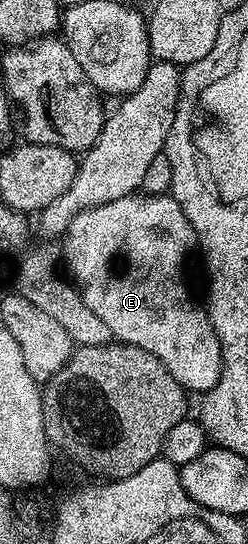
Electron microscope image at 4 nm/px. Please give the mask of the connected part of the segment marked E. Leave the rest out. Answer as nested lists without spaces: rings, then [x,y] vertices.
[[[135,194],[133,196],[125,196],[124,198],[116,198],[116,202],[104,202],[104,206],[96,206],[76,214],[72,218],[72,222],[68,226],[61,244],[62,252],[66,255],[66,264],[70,267],[71,273],[69,272],[69,275],[72,277],[78,291],[82,293],[82,300],[108,325],[110,335],[115,341],[131,344],[140,350],[148,350],[148,354],[160,358],[164,370],[168,370],[168,374],[172,374],[172,378],[176,378],[176,382],[182,388],[185,388],[187,393],[194,394],[194,392],[198,392],[197,394],[205,394],[212,391],[222,373],[222,347],[220,346],[220,338],[210,321],[209,311],[203,305],[201,308],[190,297],[190,292],[186,289],[185,282],[182,281],[181,264],[185,262],[186,255],[190,252],[190,247],[195,247],[196,237],[192,226],[188,222],[188,218],[184,214],[184,210],[180,206],[180,202],[176,202],[174,197],[169,194],[160,196]]]

